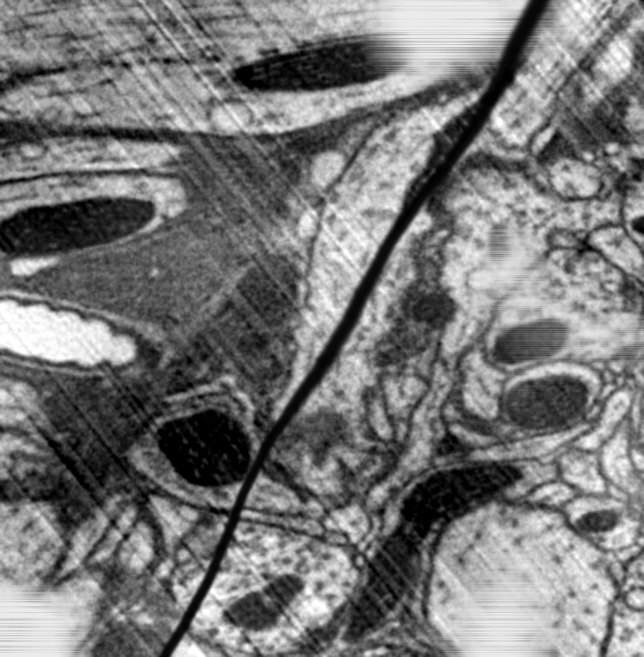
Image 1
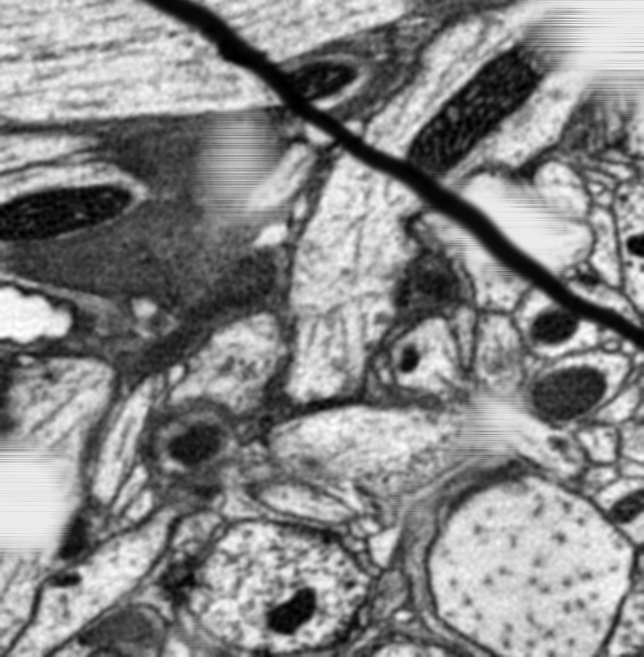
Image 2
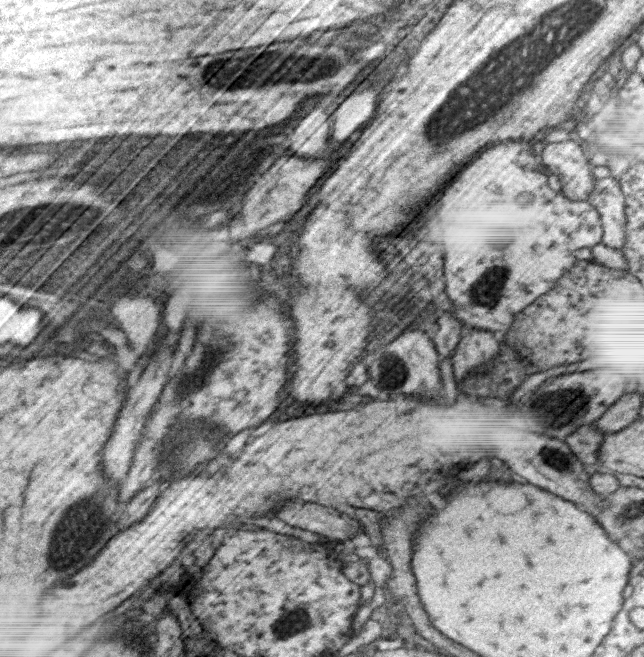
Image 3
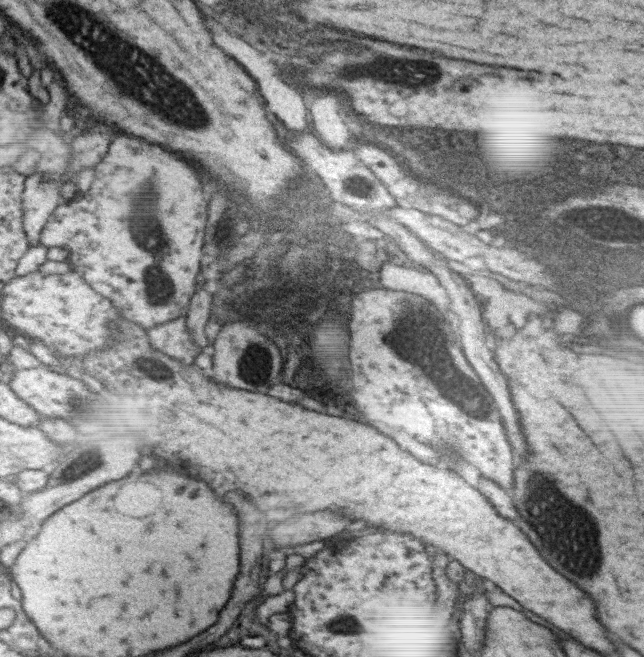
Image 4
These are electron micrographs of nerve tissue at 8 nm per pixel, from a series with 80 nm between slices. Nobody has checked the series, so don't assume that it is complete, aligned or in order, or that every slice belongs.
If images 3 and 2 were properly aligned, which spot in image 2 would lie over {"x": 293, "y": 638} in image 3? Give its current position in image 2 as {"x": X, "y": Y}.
{"x": 298, "y": 631}

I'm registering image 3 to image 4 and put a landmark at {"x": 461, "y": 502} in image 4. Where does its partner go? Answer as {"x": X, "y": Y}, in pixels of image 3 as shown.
{"x": 182, "y": 502}

